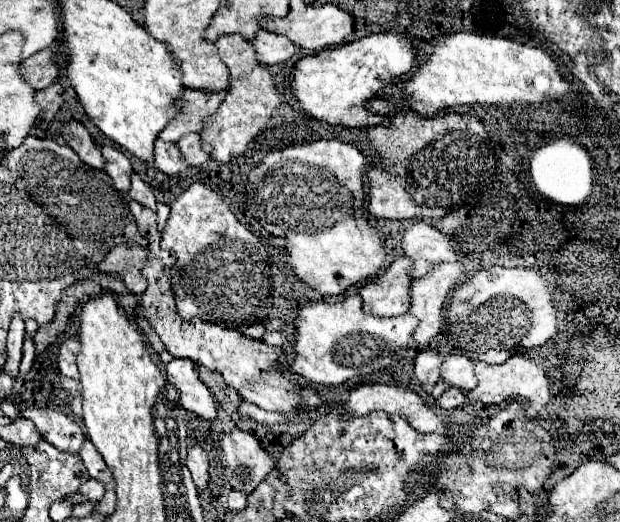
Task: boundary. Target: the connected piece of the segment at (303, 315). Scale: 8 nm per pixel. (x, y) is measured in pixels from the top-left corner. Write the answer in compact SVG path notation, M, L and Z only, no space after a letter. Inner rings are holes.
M350 295L346 301L340 303L310 303L298 311L296 317L296 341L294 341L294 359L290 363L290 369L304 379L318 383L318 385L328 385L336 387L346 383L348 379L368 375L382 371L386 367L392 367L398 361L398 353L408 349L410 337L418 327L418 319L412 317L410 313L398 315L398 317L388 317L380 319L374 315L368 315L362 311L362 297L360 295Z

